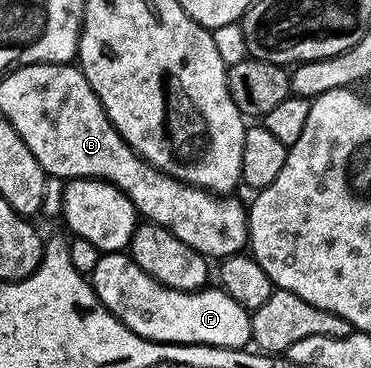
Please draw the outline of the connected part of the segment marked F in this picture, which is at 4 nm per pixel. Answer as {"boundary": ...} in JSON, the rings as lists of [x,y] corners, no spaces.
{"boundary":[[[124,253],[101,254],[90,282],[100,304],[134,334],[151,343],[222,347],[226,351],[243,351],[252,343],[251,314],[223,289],[205,289],[199,293],[175,291],[142,273],[135,261]]]}

